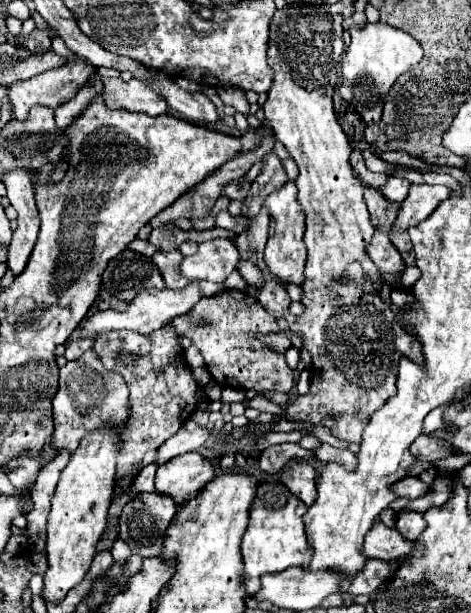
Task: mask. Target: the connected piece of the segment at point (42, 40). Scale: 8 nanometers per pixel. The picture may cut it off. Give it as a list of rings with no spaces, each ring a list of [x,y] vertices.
[[[37,28],[29,36],[21,36],[19,44],[21,44],[21,48],[25,48],[33,54],[43,54],[43,52],[51,50],[51,38],[47,36],[47,32],[41,32]]]

